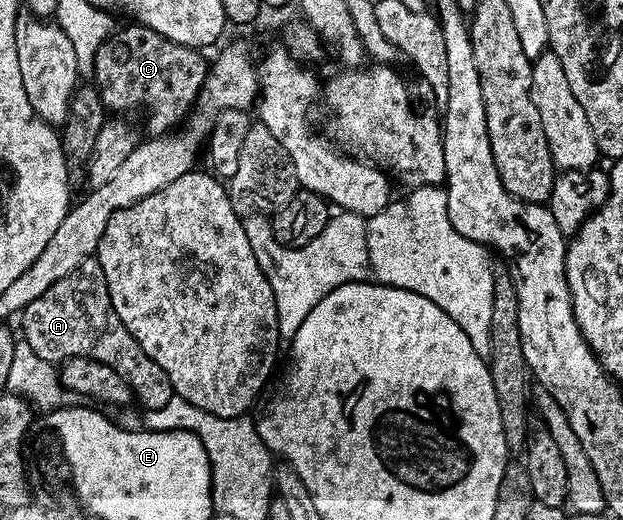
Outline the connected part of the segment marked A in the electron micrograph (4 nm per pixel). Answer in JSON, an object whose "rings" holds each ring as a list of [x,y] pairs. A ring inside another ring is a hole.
{"rings":[[[97,257],[84,260],[84,264],[76,268],[76,272],[68,272],[64,280],[56,280],[56,284],[52,284],[52,288],[48,288],[44,296],[36,296],[36,300],[32,300],[32,304],[28,304],[21,313],[21,330],[21,337],[32,348],[32,352],[36,352],[36,356],[44,360],[61,364],[70,358],[91,358],[100,364],[106,364],[108,368],[112,368],[112,372],[116,372],[130,385],[131,395],[135,399],[139,398],[146,410],[164,408],[164,404],[168,404],[171,398],[175,397],[164,368],[160,368],[160,364],[156,364],[156,360],[152,360],[148,352],[140,348],[132,332],[128,332],[120,316],[116,316],[116,308],[112,308],[112,300],[108,296],[108,284],[104,280],[104,272]]]}

